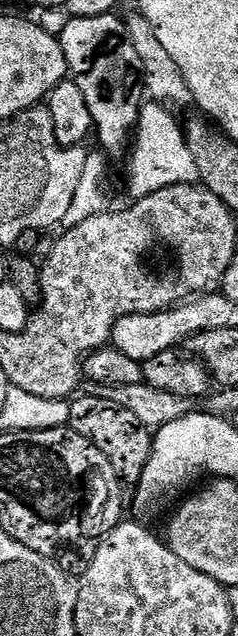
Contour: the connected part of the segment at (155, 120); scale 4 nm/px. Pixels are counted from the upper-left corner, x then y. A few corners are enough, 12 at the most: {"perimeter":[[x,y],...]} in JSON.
{"perimeter":[[142,104],[131,145],[134,200],[200,175],[184,128]]}

